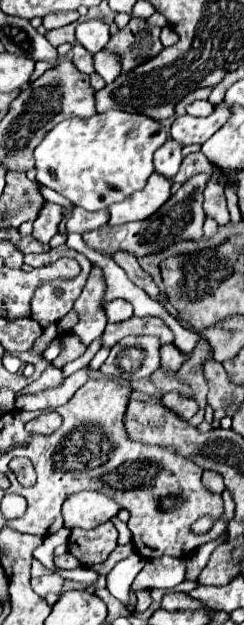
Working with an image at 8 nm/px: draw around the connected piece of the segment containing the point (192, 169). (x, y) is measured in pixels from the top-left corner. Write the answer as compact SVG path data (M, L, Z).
M191 153L183 159L179 173L173 177L173 183L185 183L187 179L191 179L193 175L197 175L199 171L209 171L209 175L213 173L213 165L207 161L207 157L203 153Z

